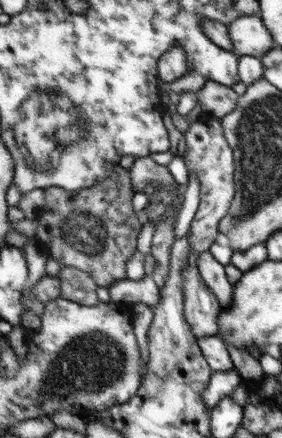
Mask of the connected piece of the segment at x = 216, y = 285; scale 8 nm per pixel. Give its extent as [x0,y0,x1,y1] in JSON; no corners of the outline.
[197,251,234,310]

